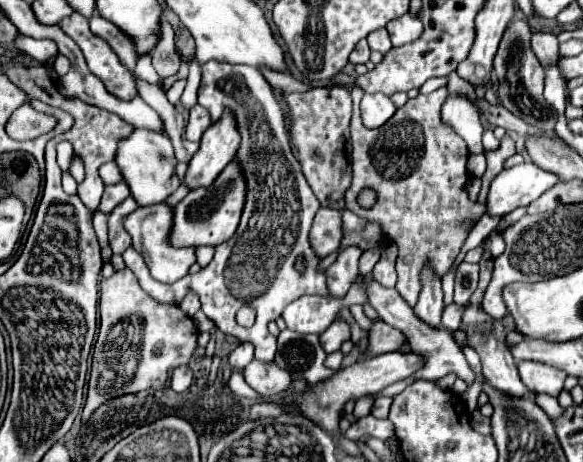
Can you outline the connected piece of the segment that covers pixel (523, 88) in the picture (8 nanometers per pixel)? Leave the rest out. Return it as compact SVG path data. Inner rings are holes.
M512 20L502 36L498 54L494 58L494 70L498 74L500 86L498 96L502 100L502 106L508 108L518 118L524 118L524 122L530 122L532 126L540 126L544 130L554 130L558 122L558 114L548 102L544 102L542 90L544 90L544 72L540 68L538 58L530 50L530 34L532 28L526 20Z

